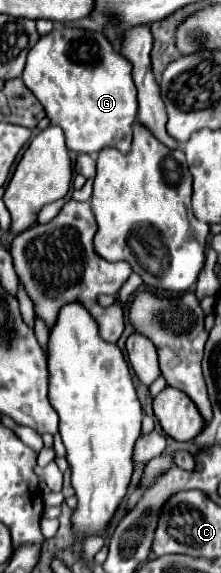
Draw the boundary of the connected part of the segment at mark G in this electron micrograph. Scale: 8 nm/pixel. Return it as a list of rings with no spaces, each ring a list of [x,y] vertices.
[[[55,25],[55,29],[49,35],[43,35],[29,51],[23,81],[35,93],[35,97],[39,97],[51,125],[59,125],[63,129],[69,151],[91,155],[105,147],[115,147],[121,153],[129,153],[131,127],[137,117],[137,89],[131,75],[131,63],[121,57],[121,53],[103,33]]]

